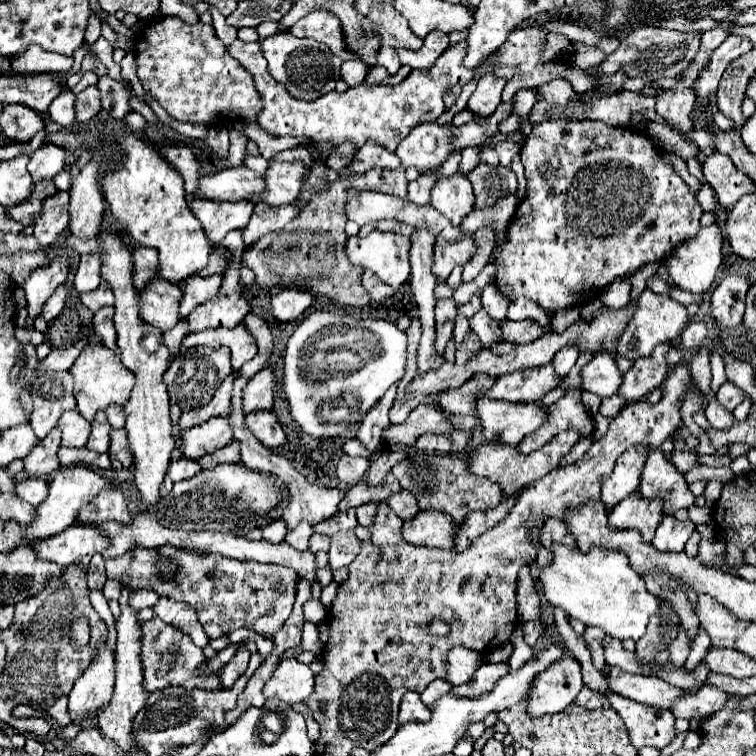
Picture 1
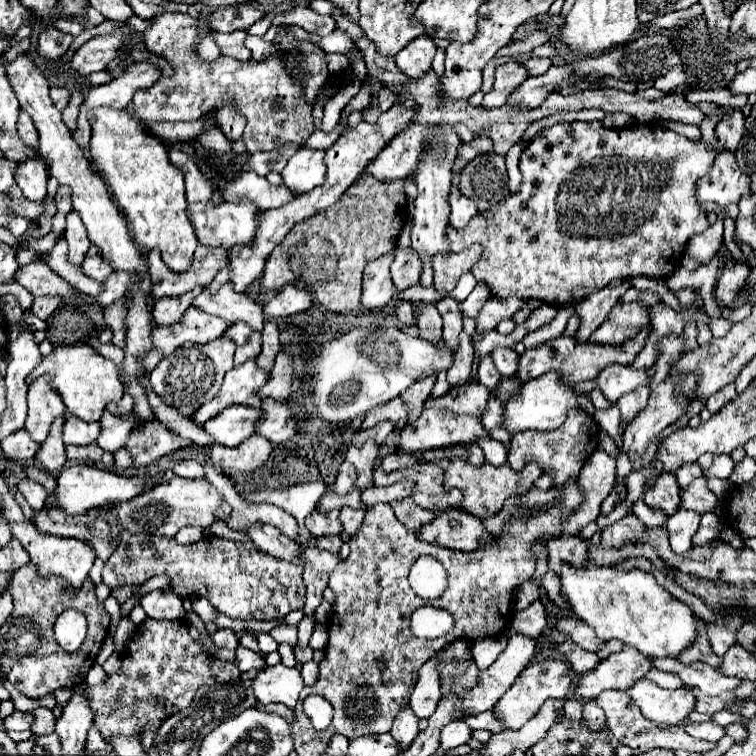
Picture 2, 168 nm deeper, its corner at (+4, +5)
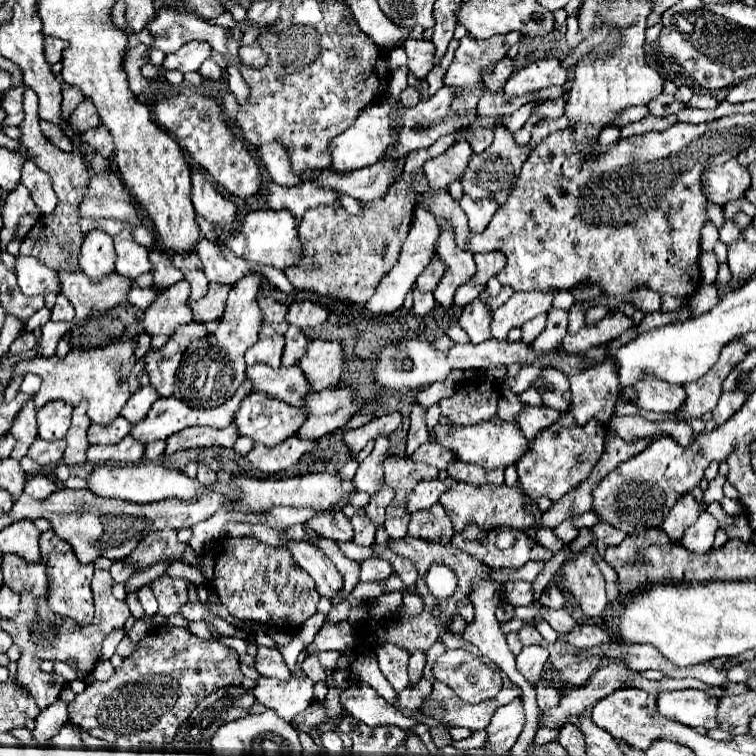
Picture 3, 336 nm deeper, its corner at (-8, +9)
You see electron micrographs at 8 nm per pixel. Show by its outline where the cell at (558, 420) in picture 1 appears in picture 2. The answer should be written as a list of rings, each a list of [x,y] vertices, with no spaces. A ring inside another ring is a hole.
[[[572,408],[568,412],[566,422],[558,428],[558,430],[548,430],[548,432],[540,432],[540,430],[524,430],[512,436],[510,440],[510,450],[508,450],[508,464],[514,470],[524,468],[528,462],[538,462],[544,472],[552,472],[554,474],[554,486],[564,484],[570,476],[578,476],[580,468],[584,466],[584,462],[592,456],[592,452],[598,448],[598,440],[600,440],[600,426],[596,424],[594,416],[586,414],[580,408]]]

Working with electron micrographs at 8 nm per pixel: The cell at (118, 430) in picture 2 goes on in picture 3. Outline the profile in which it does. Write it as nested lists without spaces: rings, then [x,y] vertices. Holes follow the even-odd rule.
[[[248,380],[248,382],[244,382],[244,384],[240,386],[240,390],[238,390],[228,402],[224,402],[224,404],[218,406],[218,408],[210,408],[210,410],[190,408],[190,406],[186,406],[184,402],[176,400],[174,396],[170,396],[170,398],[158,398],[158,400],[154,402],[150,414],[148,414],[142,422],[134,424],[132,436],[134,436],[134,438],[140,438],[140,442],[146,442],[146,444],[148,444],[148,442],[154,442],[154,440],[166,440],[168,436],[180,432],[182,428],[190,428],[190,426],[226,428],[226,426],[230,426],[230,424],[234,422],[234,416],[236,416],[236,412],[240,410],[240,402],[242,402],[246,396],[250,396],[250,394],[252,394],[252,382]]]

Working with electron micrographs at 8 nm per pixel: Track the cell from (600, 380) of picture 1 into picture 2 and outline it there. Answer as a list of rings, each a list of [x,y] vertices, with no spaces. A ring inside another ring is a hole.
[[[612,364],[606,366],[596,376],[596,386],[602,390],[608,402],[618,402],[622,394],[636,390],[644,380],[646,380],[646,370],[634,370],[630,366]]]

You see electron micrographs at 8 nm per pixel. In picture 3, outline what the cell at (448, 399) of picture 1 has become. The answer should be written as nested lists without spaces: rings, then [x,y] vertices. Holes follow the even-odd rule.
[[[526,406],[518,418],[518,426],[520,426],[524,438],[528,438],[528,442],[532,442],[542,430],[556,424],[560,420],[560,416],[562,416],[560,412],[556,412],[548,406],[542,406],[542,408]]]

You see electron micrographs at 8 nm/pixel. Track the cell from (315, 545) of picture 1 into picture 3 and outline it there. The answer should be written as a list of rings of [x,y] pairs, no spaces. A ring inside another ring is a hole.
[[[340,542],[338,546],[344,550],[344,554],[348,554],[348,558],[352,558],[356,562],[364,562],[364,560],[376,556],[372,548],[362,548],[362,546],[356,546],[354,542]]]

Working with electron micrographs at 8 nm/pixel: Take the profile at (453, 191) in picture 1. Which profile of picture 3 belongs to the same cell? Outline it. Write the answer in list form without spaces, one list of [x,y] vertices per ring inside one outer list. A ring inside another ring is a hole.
[[[462,196],[460,200],[462,210],[468,216],[468,224],[474,232],[484,232],[486,226],[490,224],[492,216],[496,214],[496,210],[500,208],[496,202],[492,200],[472,200],[468,196]]]

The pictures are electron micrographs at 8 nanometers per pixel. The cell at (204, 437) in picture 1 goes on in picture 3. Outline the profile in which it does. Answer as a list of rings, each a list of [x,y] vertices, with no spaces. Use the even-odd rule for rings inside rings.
[[[254,392],[240,406],[236,426],[242,436],[254,438],[256,444],[276,446],[288,436],[294,436],[308,418],[308,410],[288,406],[270,394]]]

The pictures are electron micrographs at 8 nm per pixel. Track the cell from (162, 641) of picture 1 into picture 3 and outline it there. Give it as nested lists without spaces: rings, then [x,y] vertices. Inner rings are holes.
[[[162,626],[136,644],[134,652],[124,658],[124,664],[110,680],[92,682],[86,686],[86,690],[68,704],[68,718],[76,726],[84,728],[90,736],[108,742],[110,748],[140,750],[142,744],[152,744],[156,750],[166,750],[202,698],[218,688],[240,686],[242,680],[244,674],[238,664],[238,654],[232,648],[224,646],[216,638],[202,640],[184,628]]]

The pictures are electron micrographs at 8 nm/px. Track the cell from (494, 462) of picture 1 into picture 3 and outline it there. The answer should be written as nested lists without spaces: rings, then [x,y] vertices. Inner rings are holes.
[[[452,484],[448,492],[440,496],[440,504],[446,510],[446,514],[452,518],[452,526],[456,534],[462,534],[468,524],[476,524],[482,532],[490,532],[494,528],[516,528],[516,530],[526,530],[534,524],[534,518],[524,510],[522,506],[524,492],[520,488],[508,488],[502,484],[500,488],[496,486],[484,486],[484,488],[474,488],[468,484]]]

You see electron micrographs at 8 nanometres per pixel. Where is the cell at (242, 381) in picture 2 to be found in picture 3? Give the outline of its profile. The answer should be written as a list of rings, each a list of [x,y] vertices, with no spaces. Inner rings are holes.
[[[264,364],[250,366],[246,376],[254,384],[254,392],[266,392],[274,398],[290,404],[290,406],[304,406],[304,398],[310,392],[310,384],[300,370],[300,366],[290,368],[272,368]]]

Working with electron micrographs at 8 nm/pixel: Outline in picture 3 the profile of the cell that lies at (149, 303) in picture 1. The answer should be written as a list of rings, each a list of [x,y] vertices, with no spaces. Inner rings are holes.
[[[210,282],[208,294],[196,302],[190,302],[192,312],[194,312],[194,320],[196,322],[212,322],[212,320],[220,320],[224,310],[226,310],[226,298],[230,292],[230,284],[222,286],[222,284],[214,284]]]

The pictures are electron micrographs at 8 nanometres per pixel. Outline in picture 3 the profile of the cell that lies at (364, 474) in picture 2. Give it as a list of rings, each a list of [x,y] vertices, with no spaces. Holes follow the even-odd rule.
[[[382,486],[382,490],[370,498],[370,504],[366,508],[366,516],[372,520],[374,526],[382,526],[386,518],[386,506],[392,502],[394,494],[388,486]]]

